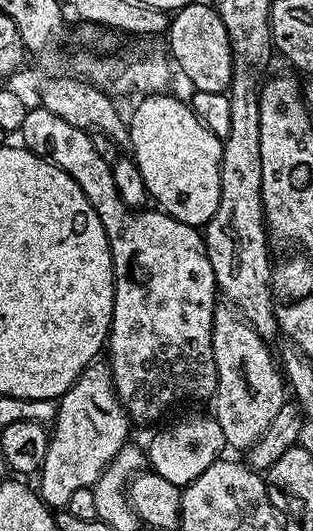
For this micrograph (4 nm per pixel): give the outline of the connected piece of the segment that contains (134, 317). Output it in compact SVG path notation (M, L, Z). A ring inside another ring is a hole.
M31 108L28 109L25 124L21 124L18 133L23 137L21 142L26 149L32 150L34 154L39 154L60 166L75 181L77 188L81 188L81 192L85 192L89 204L93 204L93 208L105 228L107 238L111 242L111 259L115 269L115 299L113 300L113 320L111 321L111 333L109 335L109 354L111 350L109 365L111 367L111 379L115 385L115 395L118 396L119 402L126 410L128 419L132 423L155 422L166 412L167 406L173 405L174 402L203 402L206 398L207 401L214 399L215 389L217 388L217 364L213 360L211 341L213 340L213 316L217 305L217 287L213 276L213 264L209 264L204 235L196 227L185 224L174 218L173 215L163 213L158 208L132 208L127 206L125 200L121 200L121 196L117 192L117 184L113 184L111 166L105 164L105 160L101 160L97 148L93 148L91 134L86 129L74 127L67 120L61 120L61 117L55 116L52 112L42 108L36 108L36 110Z

